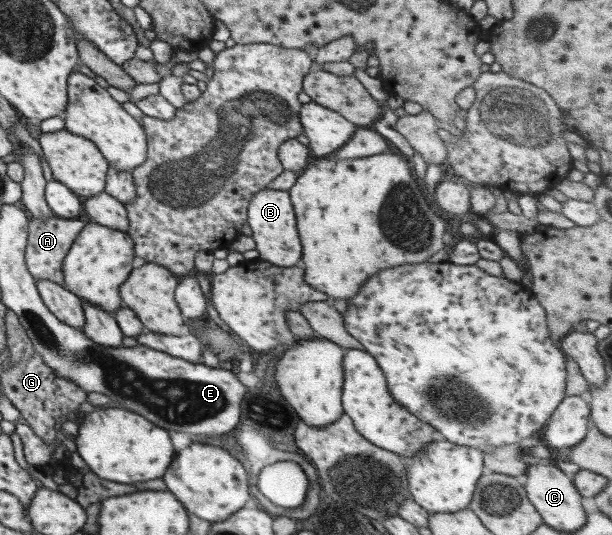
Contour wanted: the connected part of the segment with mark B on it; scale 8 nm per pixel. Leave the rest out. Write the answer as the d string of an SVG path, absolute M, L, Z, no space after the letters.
M264 188L255 192L247 204L246 224L250 227L259 260L276 265L278 268L291 267L300 263L302 251L288 191Z

